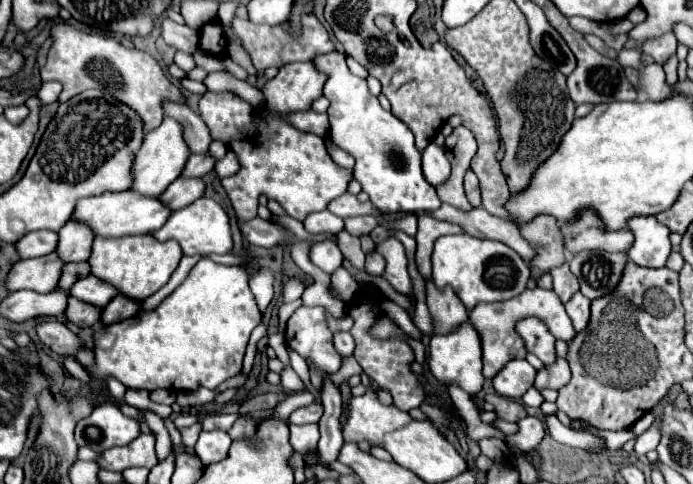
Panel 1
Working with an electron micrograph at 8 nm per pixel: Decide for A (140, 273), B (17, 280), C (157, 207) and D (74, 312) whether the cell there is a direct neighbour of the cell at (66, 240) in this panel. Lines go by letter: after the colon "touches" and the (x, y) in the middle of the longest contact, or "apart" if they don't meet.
A: touches (91, 248)
B: touches (60, 257)
C: touches (85, 223)
D: apart

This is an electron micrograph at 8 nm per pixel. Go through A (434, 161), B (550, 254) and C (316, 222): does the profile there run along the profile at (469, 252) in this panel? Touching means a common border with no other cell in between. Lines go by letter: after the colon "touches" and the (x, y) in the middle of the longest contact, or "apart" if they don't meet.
A: apart
B: touches (529, 268)
C: apart

